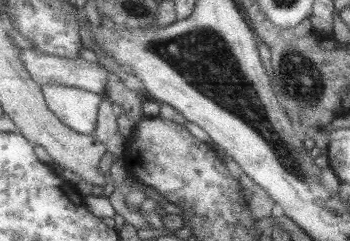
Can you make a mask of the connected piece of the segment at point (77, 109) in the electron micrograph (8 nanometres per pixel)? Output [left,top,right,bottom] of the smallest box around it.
[40,85,102,135]

